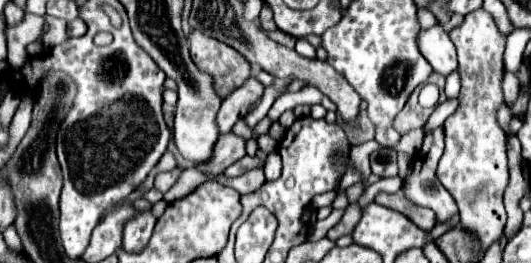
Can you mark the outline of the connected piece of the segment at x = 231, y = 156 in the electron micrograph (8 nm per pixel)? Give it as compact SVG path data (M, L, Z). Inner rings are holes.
M228 132L228 134L222 134L218 138L210 162L206 162L206 164L202 164L198 168L204 170L204 172L220 174L226 166L234 164L242 156L246 156L246 140L242 136L236 136L234 132Z

